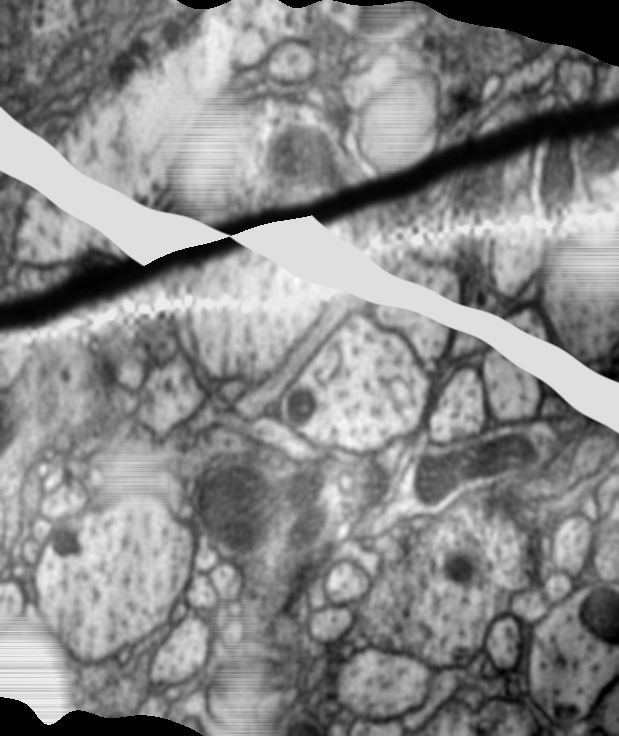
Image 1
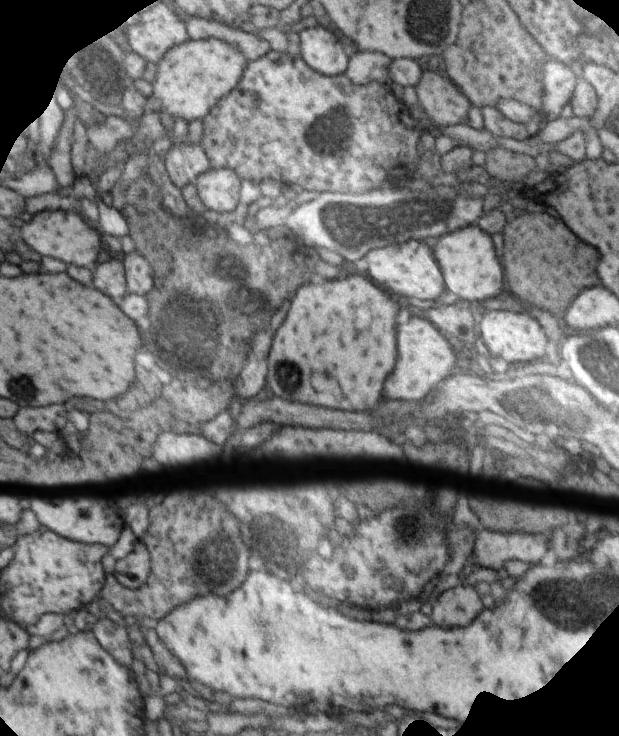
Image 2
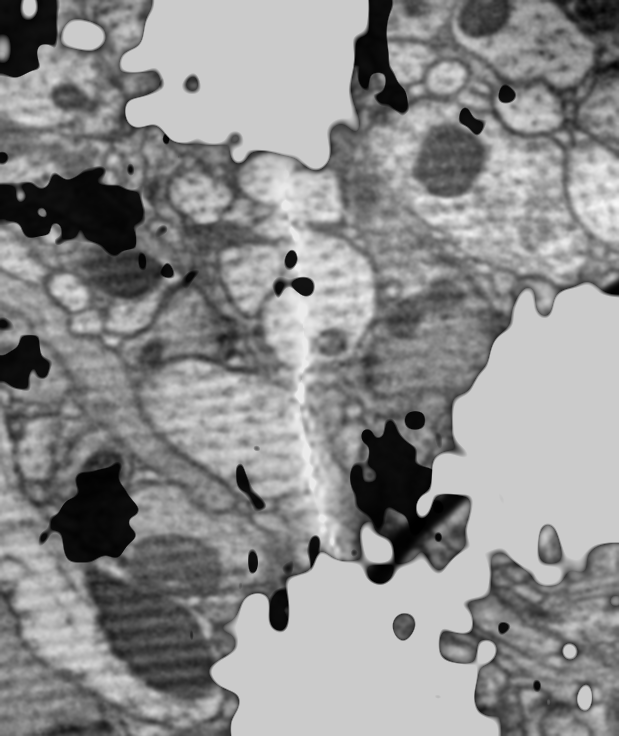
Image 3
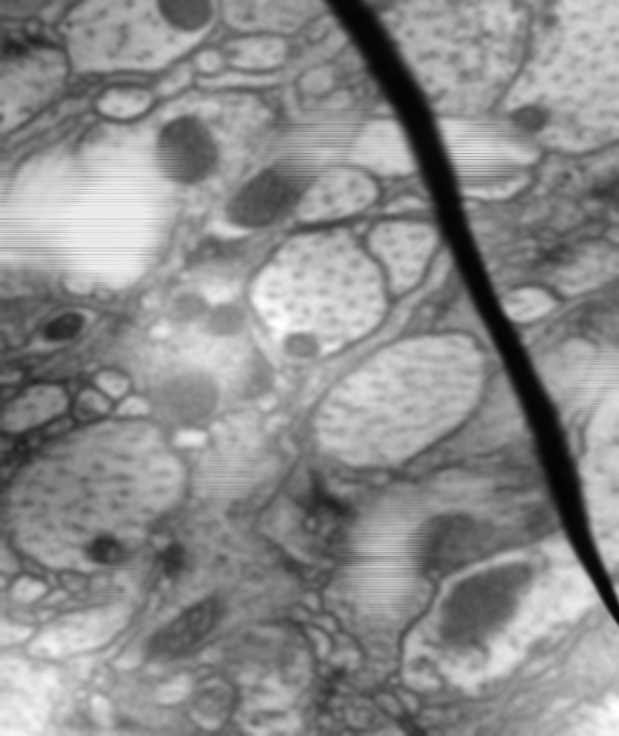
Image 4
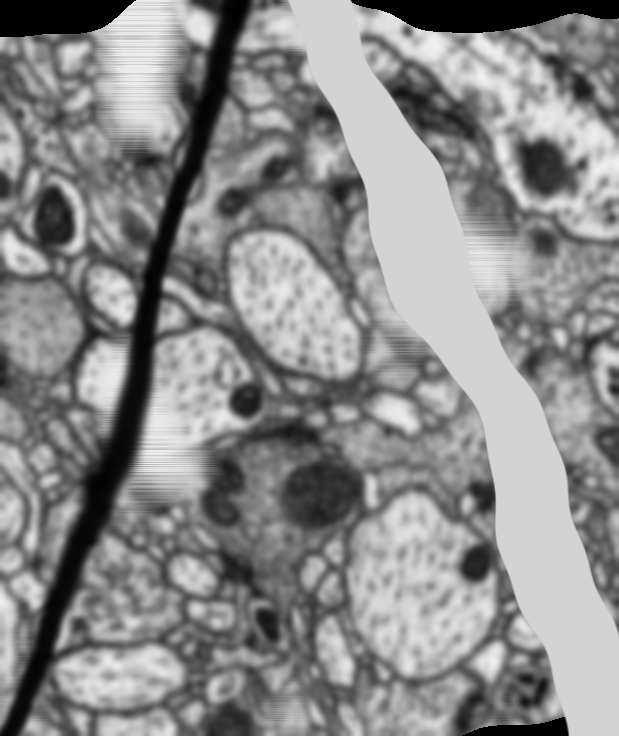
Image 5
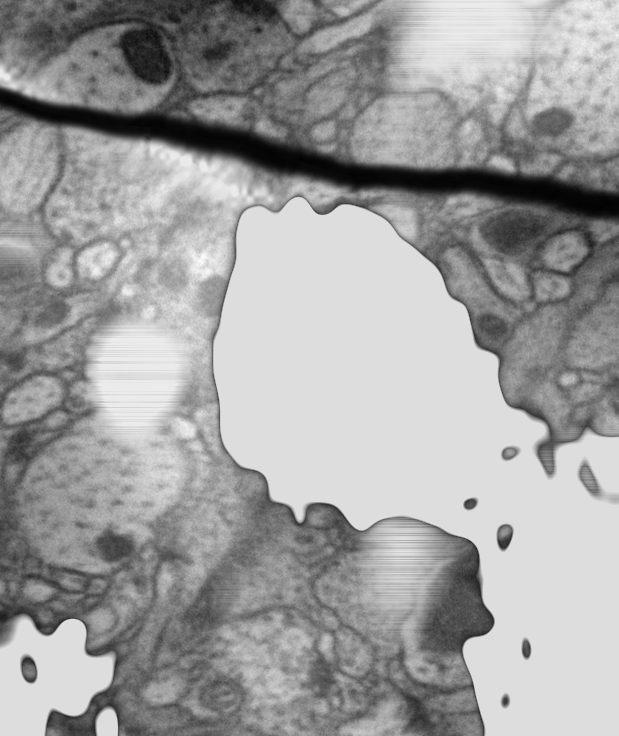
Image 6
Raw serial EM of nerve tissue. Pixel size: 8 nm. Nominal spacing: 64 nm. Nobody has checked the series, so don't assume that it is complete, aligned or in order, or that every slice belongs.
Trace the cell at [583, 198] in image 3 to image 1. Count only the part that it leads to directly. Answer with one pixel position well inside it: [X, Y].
[383, 685]

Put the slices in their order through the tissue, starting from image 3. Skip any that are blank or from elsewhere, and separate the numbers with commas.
3, 6, 4, 5, 2, 1

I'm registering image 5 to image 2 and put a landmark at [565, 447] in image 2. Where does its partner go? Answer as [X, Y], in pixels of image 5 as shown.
[137, 183]

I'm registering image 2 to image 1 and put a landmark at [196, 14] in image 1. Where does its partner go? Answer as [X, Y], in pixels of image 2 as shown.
[400, 706]

